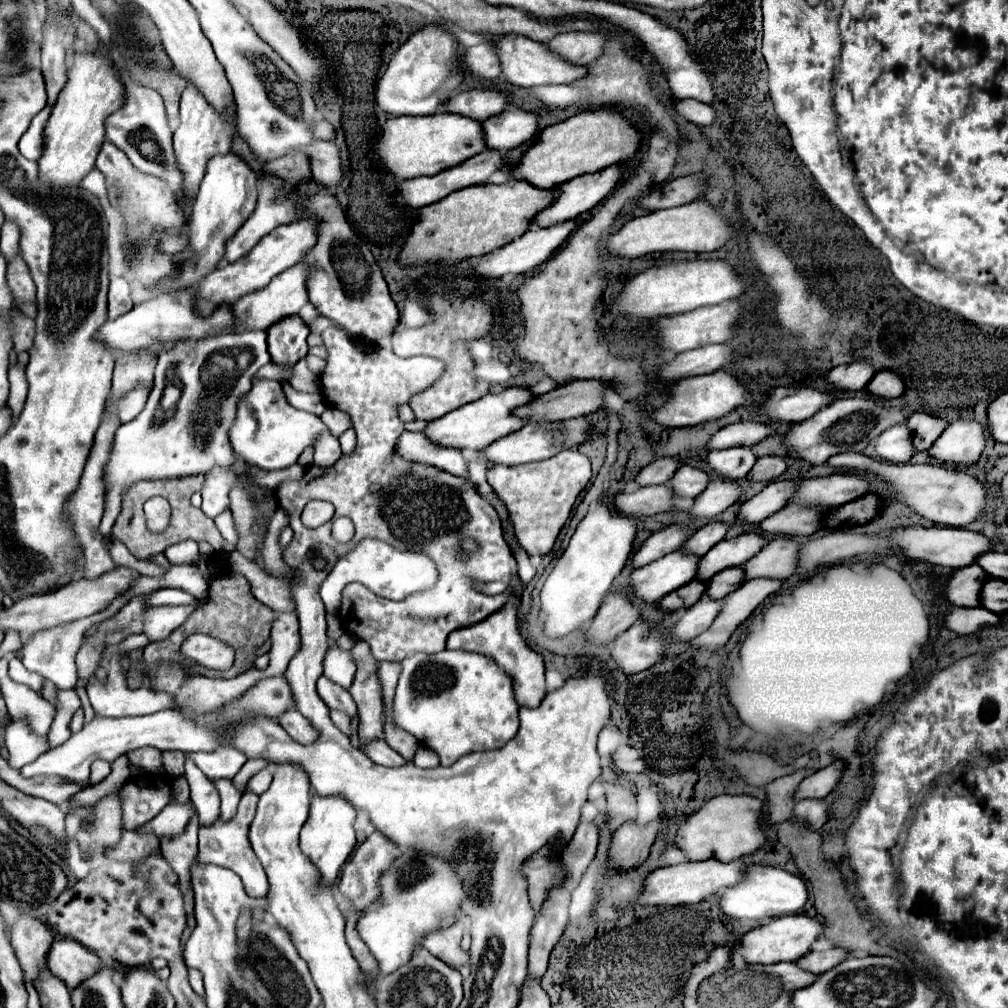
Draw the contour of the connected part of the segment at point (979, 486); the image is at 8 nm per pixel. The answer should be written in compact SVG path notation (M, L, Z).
M842 452L836 454L828 460L830 466L840 468L840 470L854 470L854 468L868 468L870 472L882 476L886 482L892 484L894 492L910 506L914 508L920 516L942 524L942 526L954 526L954 528L962 528L970 522L974 522L976 518L982 516L982 512L986 510L986 488L984 484L950 466L940 466L940 464L882 464L876 462L868 456L864 456L862 452Z

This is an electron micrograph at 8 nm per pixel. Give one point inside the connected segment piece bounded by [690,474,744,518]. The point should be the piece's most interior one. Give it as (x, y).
(720, 494)

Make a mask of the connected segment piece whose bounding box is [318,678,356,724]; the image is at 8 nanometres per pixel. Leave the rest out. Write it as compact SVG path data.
M320 678L318 680L318 694L320 698L324 700L324 704L330 708L330 710L340 710L344 714L348 714L352 718L352 724L354 724L354 718L356 718L356 702L352 700L350 692L340 688L338 684L330 682L328 678Z

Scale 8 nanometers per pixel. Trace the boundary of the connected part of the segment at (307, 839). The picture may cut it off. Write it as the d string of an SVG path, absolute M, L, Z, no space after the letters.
M314 794L310 800L310 814L300 832L300 848L318 866L322 874L322 882L328 886L332 886L332 882L336 880L340 872L340 866L348 860L356 844L356 836L352 828L354 818L356 818L356 810L344 800L344 796L316 796Z

